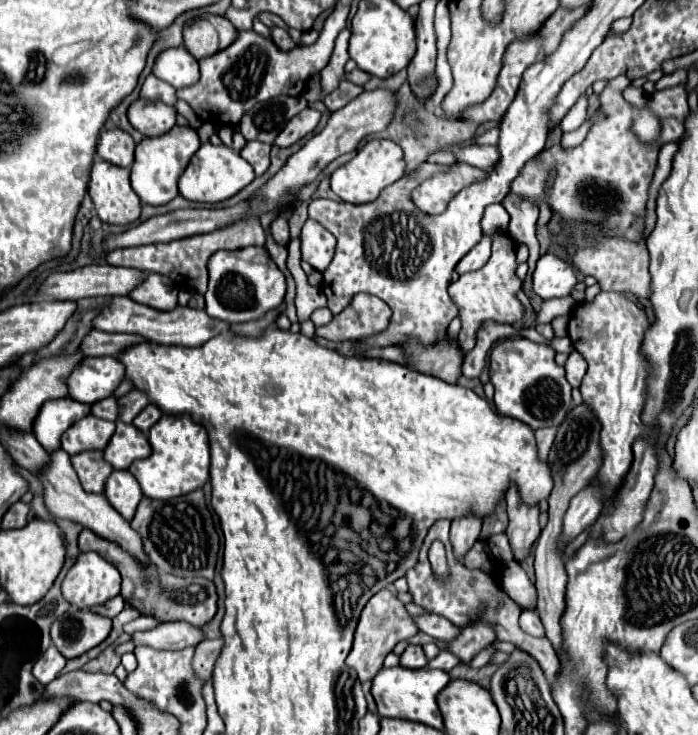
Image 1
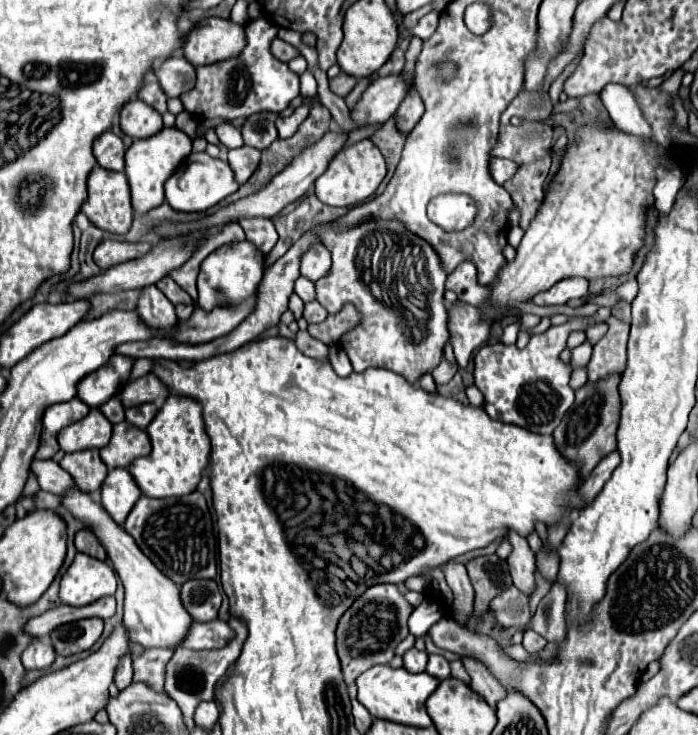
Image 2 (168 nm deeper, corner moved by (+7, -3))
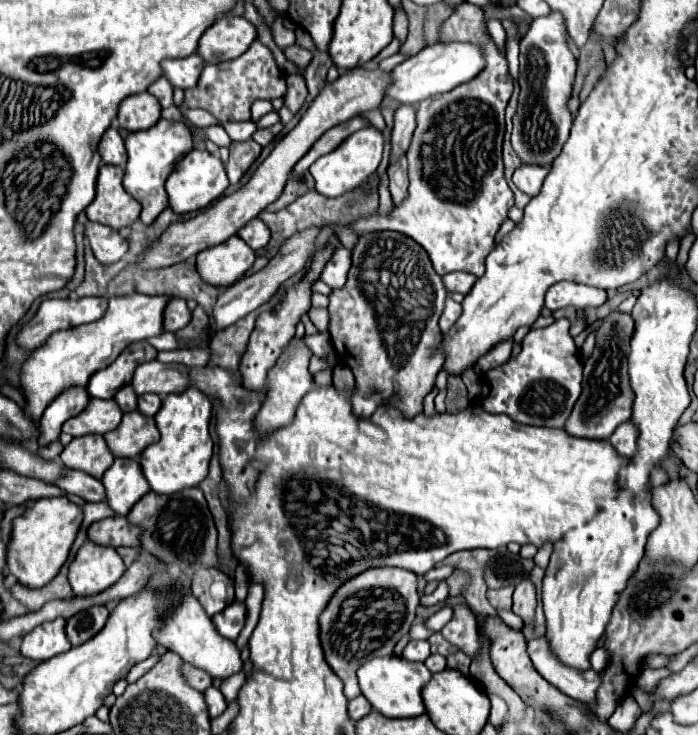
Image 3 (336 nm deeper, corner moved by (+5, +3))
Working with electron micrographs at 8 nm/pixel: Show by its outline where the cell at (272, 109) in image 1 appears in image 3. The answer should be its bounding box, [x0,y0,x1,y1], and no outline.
[253,122,283,146]

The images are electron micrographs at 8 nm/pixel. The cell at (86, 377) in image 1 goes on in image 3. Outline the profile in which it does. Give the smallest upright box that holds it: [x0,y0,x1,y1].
[87,342,157,400]

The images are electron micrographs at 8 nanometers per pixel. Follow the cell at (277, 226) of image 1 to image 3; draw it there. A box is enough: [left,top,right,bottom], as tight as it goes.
[239,218,271,250]

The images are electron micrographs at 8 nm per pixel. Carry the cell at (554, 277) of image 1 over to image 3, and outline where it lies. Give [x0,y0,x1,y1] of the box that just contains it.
[545,282,607,310]

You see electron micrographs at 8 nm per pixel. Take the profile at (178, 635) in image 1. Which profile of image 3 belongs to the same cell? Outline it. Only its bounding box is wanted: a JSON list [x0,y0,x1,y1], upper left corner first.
[213,602,245,640]

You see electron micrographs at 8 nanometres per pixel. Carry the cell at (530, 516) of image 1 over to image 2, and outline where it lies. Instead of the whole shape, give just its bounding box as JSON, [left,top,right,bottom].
[507,534,535,596]

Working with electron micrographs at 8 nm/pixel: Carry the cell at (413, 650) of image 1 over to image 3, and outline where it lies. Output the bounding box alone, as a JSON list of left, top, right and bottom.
[403,640,429,662]

